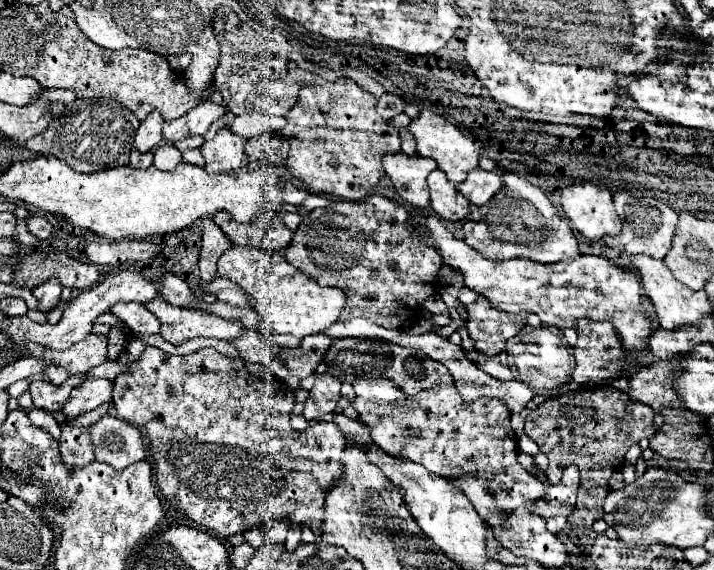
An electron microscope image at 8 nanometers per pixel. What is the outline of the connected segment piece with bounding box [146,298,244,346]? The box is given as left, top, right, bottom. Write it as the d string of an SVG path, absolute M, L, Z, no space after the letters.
M156 298L146 304L150 312L154 312L162 324L160 336L178 346L184 340L190 338L218 338L232 342L242 334L242 322L240 320L224 320L216 314L208 314L202 310L186 310L178 306L166 304L162 298Z

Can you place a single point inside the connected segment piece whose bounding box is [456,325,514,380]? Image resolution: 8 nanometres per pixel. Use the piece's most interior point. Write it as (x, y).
(494, 366)

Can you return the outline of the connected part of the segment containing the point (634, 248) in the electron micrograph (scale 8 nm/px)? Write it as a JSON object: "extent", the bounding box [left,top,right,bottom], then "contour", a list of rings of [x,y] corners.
{"extent":[604,192,678,260],"contour":[[[616,192],[614,194],[614,204],[616,204],[616,212],[622,214],[624,220],[624,228],[618,236],[606,236],[604,242],[622,254],[646,254],[652,256],[656,260],[664,260],[664,256],[670,250],[670,242],[672,236],[676,232],[678,226],[678,212],[674,212],[670,206],[662,204],[662,202],[654,202],[654,200],[646,200],[642,196],[642,192]]]}

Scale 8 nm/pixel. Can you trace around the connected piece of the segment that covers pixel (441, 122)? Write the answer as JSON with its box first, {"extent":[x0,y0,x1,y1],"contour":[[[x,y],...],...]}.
{"extent":[408,110,478,184],"contour":[[[422,110],[418,118],[414,118],[408,126],[408,130],[414,134],[416,144],[418,144],[418,154],[426,158],[434,158],[438,162],[438,168],[446,172],[448,180],[452,184],[460,184],[466,180],[470,170],[478,168],[478,150],[470,138],[466,138],[454,124],[450,124],[444,116],[432,112],[432,110]]]}

